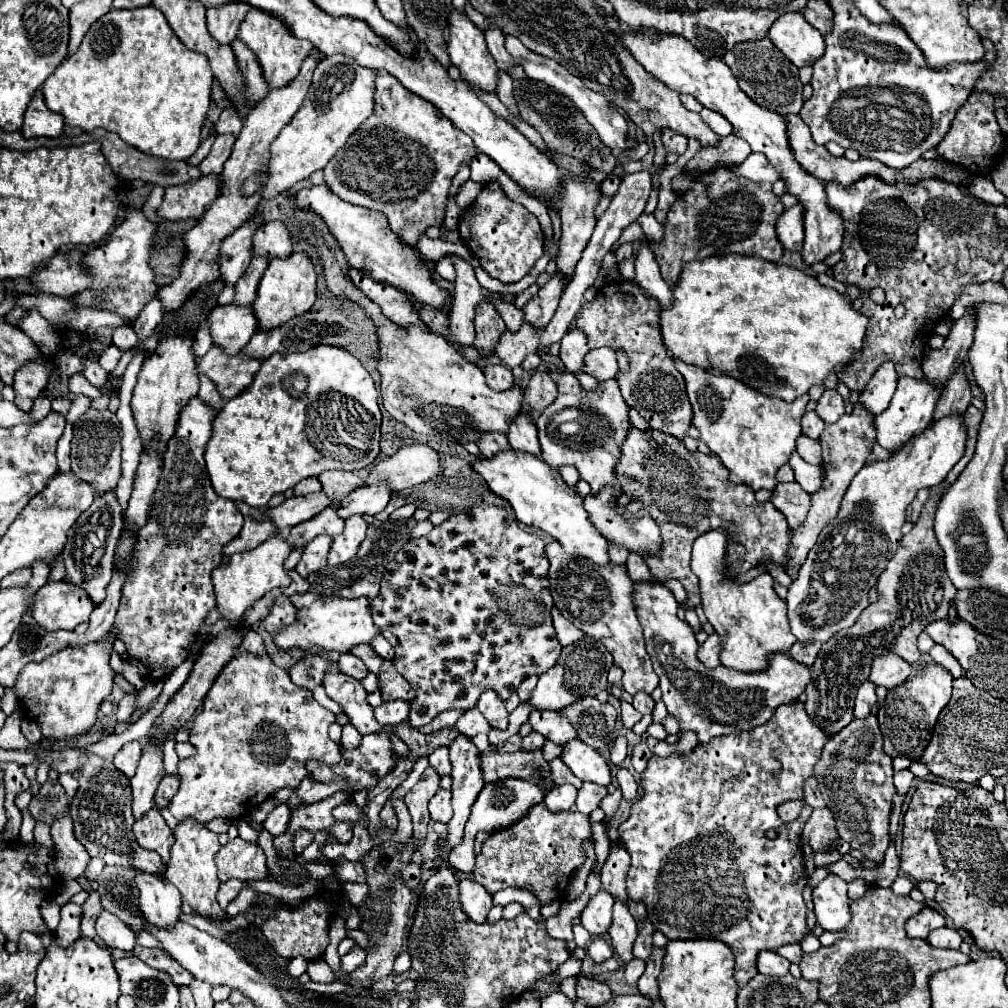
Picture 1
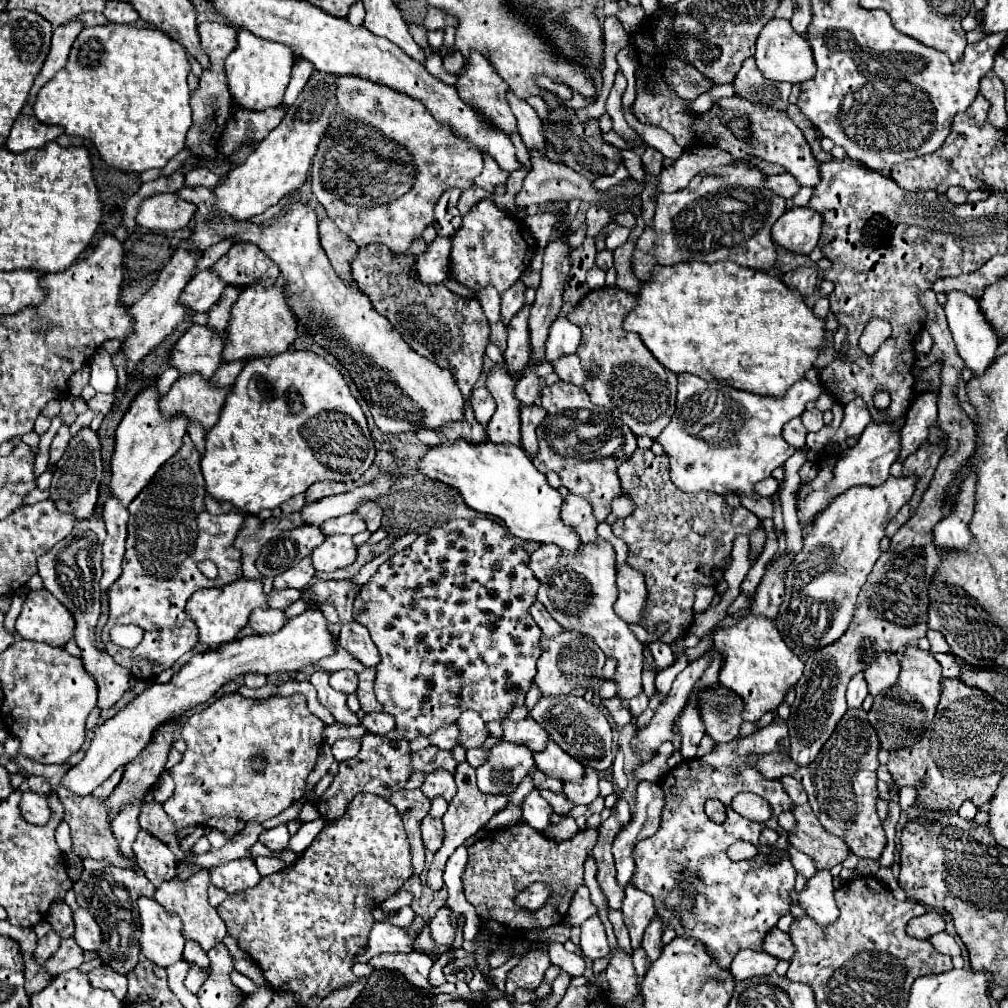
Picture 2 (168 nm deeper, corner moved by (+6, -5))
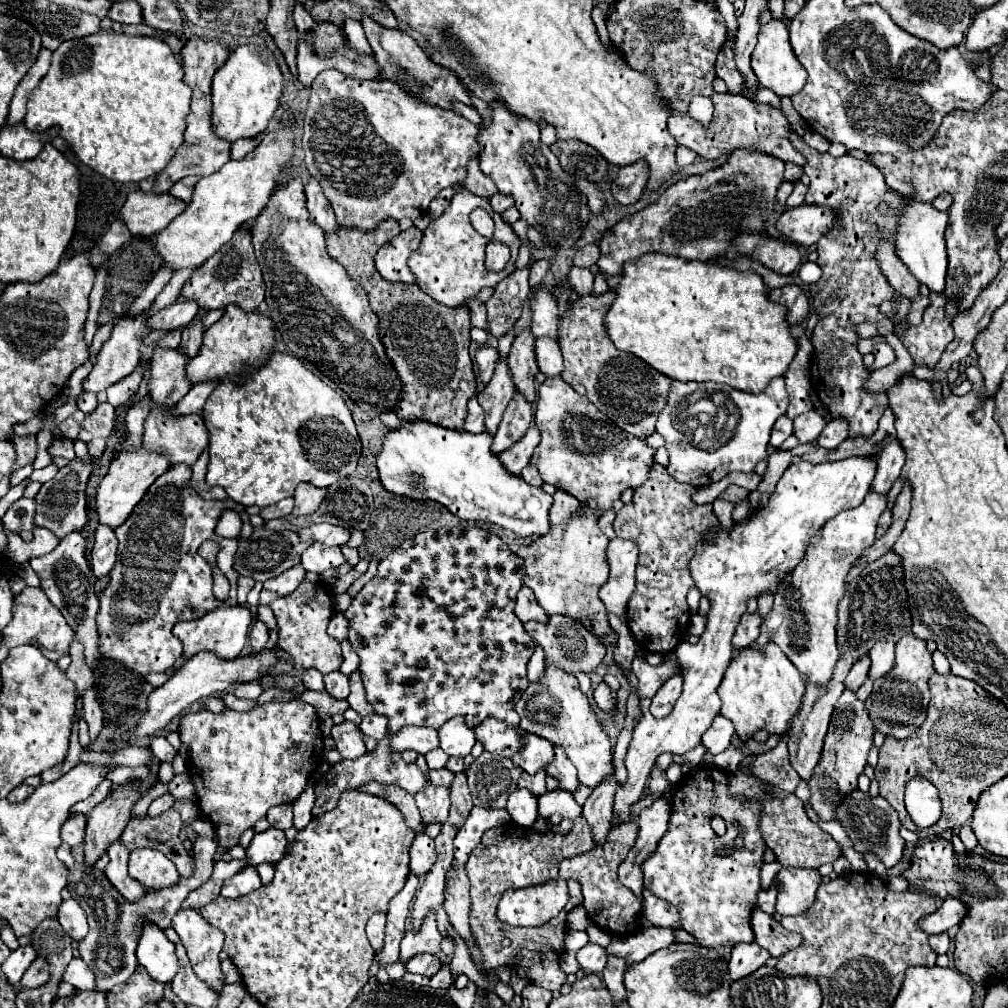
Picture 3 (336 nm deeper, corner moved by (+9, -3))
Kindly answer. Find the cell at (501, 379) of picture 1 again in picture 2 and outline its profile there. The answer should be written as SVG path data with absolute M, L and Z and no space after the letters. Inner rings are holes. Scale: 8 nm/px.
M482 385L482 387L476 387L470 395L470 403L472 403L472 409L474 409L474 415L480 423L486 425L486 421L494 415L496 411L496 403L494 403L494 397L490 395L490 391Z

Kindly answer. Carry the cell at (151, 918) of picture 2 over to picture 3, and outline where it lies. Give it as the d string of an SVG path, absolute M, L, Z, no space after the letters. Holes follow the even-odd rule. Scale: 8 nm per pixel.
M145 925L143 937L137 945L137 961L147 969L147 973L161 983L171 983L179 971L175 945L165 937L159 927Z

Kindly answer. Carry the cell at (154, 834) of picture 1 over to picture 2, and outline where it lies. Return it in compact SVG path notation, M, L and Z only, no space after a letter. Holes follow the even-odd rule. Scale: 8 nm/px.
M140 831L134 841L134 855L138 867L144 875L160 887L164 881L170 881L176 875L176 857L170 847L148 831Z

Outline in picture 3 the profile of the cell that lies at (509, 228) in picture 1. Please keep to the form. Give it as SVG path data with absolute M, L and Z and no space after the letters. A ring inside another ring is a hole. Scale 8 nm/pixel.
M465 189L457 191L451 199L451 205L443 211L441 217L433 219L429 227L423 231L421 245L411 257L407 259L409 271L415 275L415 285L425 291L429 297L433 297L437 303L443 303L447 307L465 307L469 299L473 299L483 287L495 287L501 279L505 279L515 265L519 253L519 237L513 233L513 229L501 219L499 213L495 213L487 199L477 197ZM475 207L483 207L495 221L495 233L493 237L511 249L511 259L503 271L487 271L485 269L485 245L489 239L479 235L473 225L469 223L469 213Z

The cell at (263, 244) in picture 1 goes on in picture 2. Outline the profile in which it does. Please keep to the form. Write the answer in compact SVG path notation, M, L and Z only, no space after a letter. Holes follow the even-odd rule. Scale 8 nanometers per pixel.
M234 243L230 251L220 257L214 271L228 283L248 287L254 281L262 281L266 287L274 285L280 269L272 259L254 243Z

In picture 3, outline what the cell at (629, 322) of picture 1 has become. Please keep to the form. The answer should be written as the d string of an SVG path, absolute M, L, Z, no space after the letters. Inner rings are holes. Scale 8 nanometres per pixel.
M613 291L599 297L577 297L571 305L571 313L565 313L559 321L559 347L565 361L561 379L569 383L579 395L587 397L601 413L605 413L623 431L645 439L655 433L655 423L663 405L667 405L671 379L655 373L647 363L623 353L611 345L607 333L603 333L603 317L611 307Z

